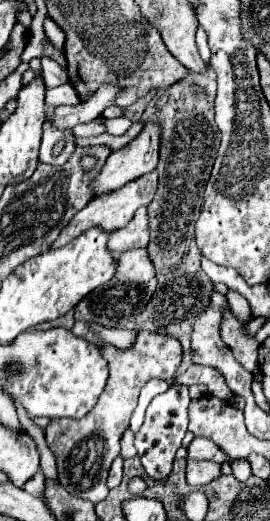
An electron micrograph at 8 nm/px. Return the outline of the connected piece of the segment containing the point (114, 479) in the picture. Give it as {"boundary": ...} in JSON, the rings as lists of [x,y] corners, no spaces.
{"boundary":[[[118,456],[118,458],[114,460],[114,464],[112,464],[112,468],[110,468],[108,488],[110,488],[110,490],[112,490],[112,488],[116,488],[116,486],[120,484],[120,480],[122,480],[122,458]]]}

